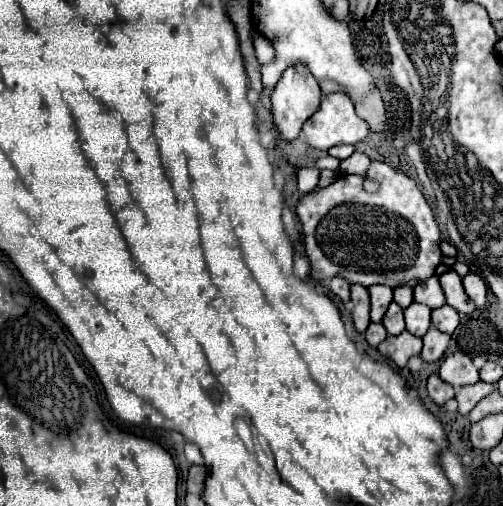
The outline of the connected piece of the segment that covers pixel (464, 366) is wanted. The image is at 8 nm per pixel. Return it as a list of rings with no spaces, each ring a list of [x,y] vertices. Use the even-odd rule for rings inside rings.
[[[452,353],[452,355],[448,355],[442,361],[442,365],[438,369],[438,375],[440,375],[442,381],[452,385],[454,389],[480,381],[478,379],[478,369],[474,367],[472,359],[466,353]]]

